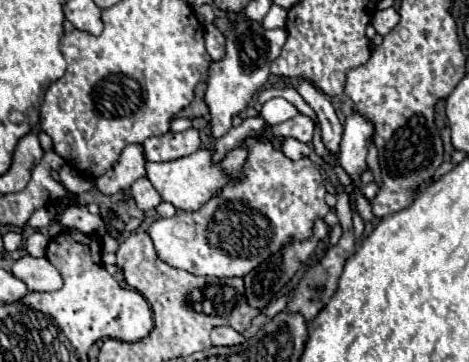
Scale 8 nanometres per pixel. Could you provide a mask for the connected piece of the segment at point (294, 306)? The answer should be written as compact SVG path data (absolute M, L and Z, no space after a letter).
M338 184L338 188L336 188L336 198L338 198L338 204L336 204L336 216L338 216L338 220L340 220L340 224L342 224L344 234L342 234L340 242L338 242L334 248L330 248L330 250L326 252L324 260L322 260L316 268L310 268L310 270L300 278L300 282L298 282L298 286L296 286L296 294L294 294L294 298L290 300L290 304L288 304L288 310L290 310L290 312L300 312L300 314L304 314L304 318L306 318L308 322L314 320L314 316L328 304L330 296L334 294L334 290L336 290L336 286L338 286L338 278L340 278L340 274L342 274L344 262L356 252L354 230L352 230L350 198L348 198L348 192L346 192L344 184Z

